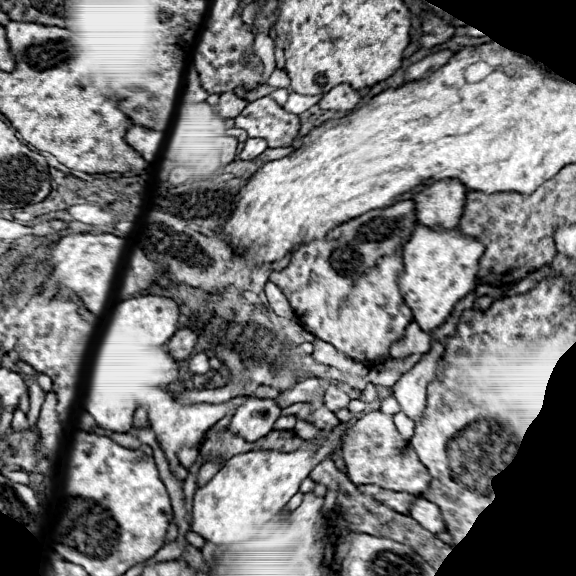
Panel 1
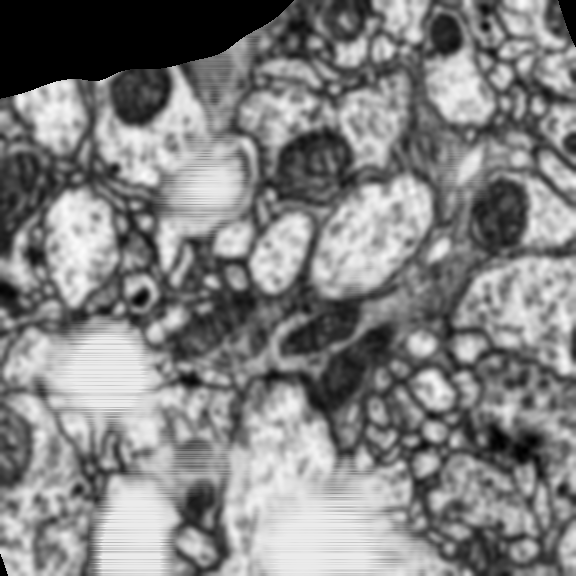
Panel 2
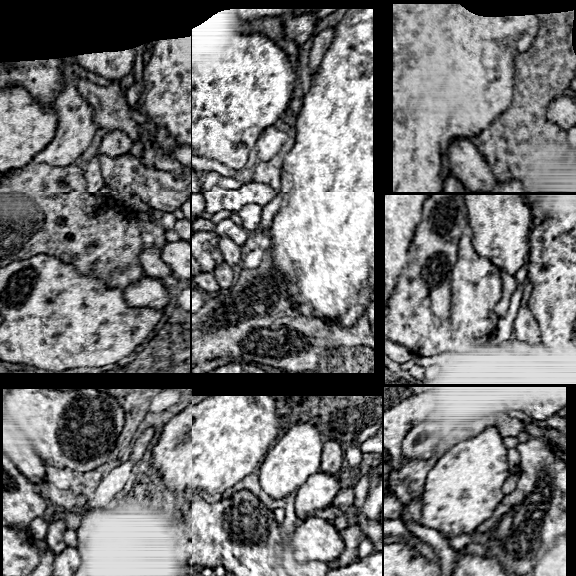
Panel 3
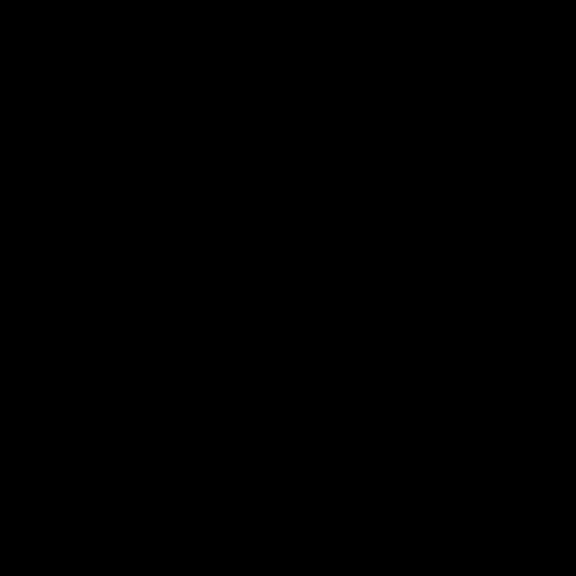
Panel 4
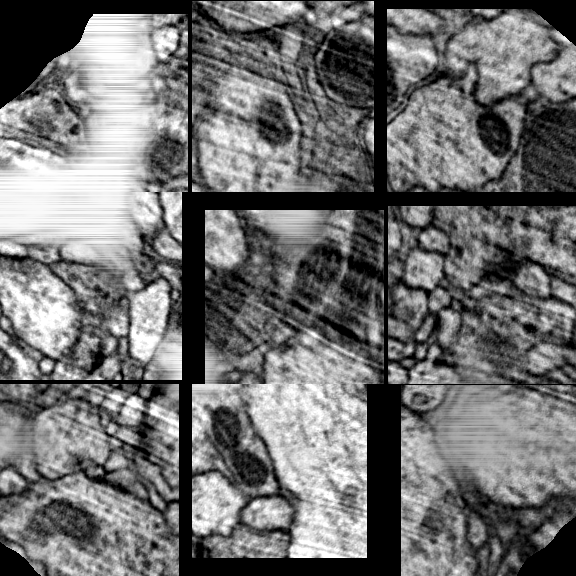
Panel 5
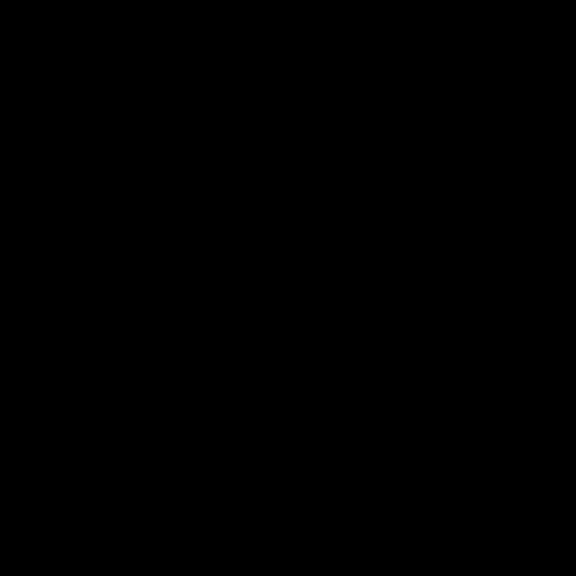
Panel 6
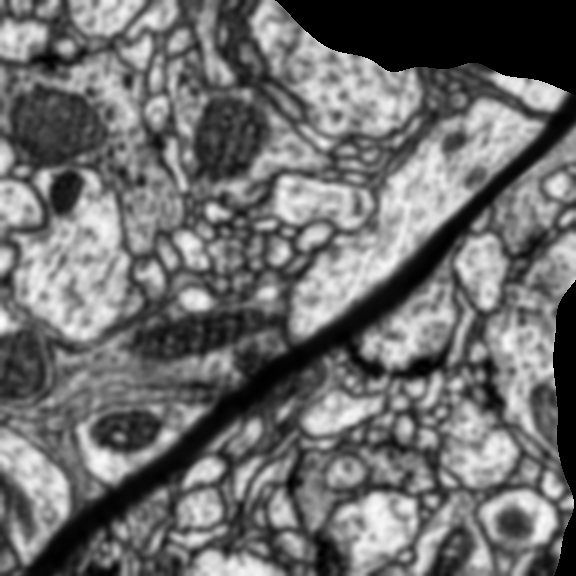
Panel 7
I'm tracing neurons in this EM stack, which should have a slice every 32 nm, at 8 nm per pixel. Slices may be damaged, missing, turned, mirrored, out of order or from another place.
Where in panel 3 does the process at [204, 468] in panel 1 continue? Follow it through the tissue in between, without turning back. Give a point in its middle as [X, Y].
[412, 512]

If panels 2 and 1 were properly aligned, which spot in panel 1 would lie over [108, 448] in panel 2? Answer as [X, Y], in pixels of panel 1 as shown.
[406, 348]

